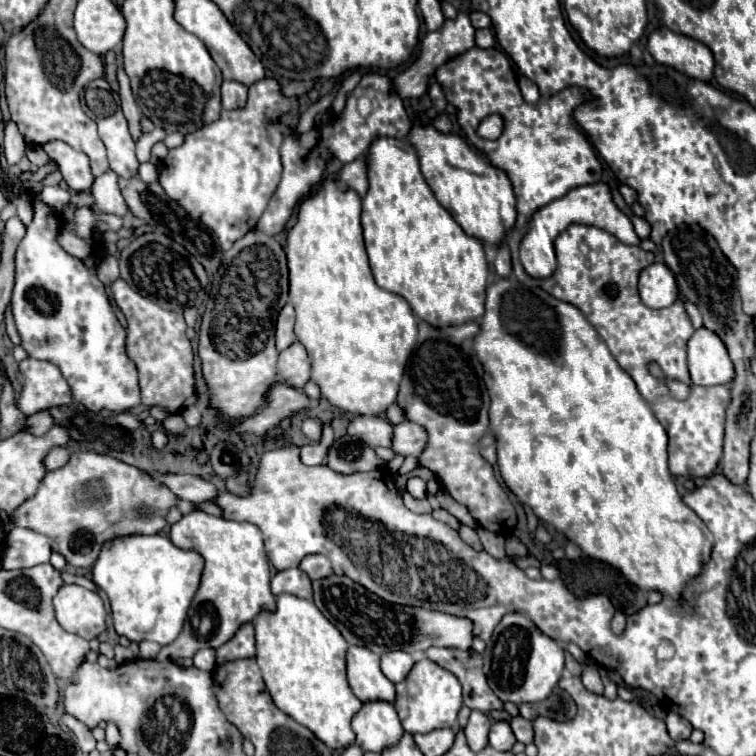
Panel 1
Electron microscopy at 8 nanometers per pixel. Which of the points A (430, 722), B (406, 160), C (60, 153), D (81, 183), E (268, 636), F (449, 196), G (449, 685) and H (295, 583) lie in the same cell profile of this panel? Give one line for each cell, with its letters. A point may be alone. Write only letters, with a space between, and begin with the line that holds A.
A G
B
C D
E
F
H

